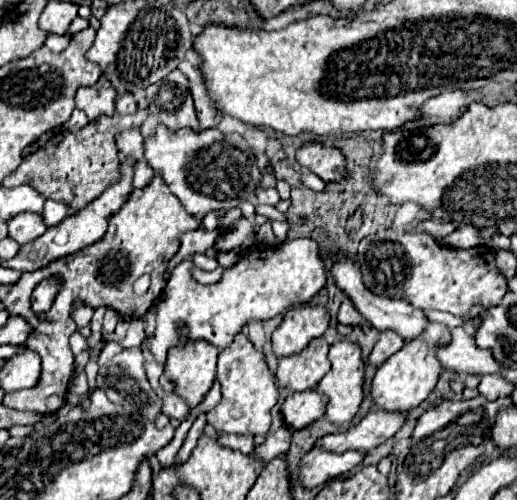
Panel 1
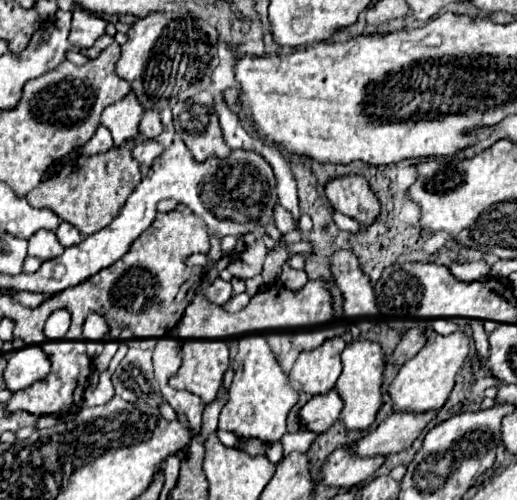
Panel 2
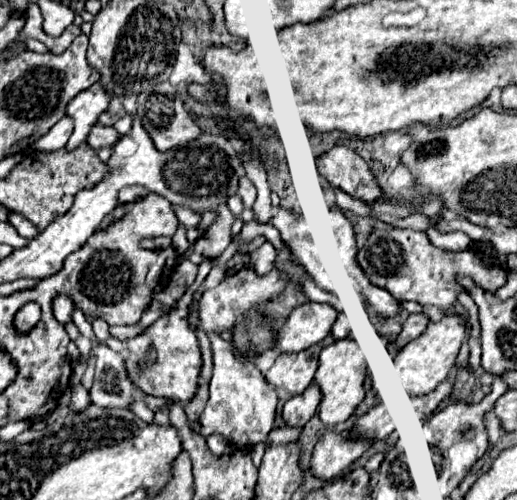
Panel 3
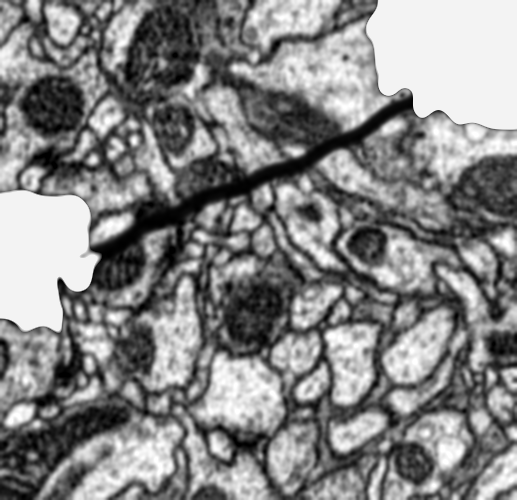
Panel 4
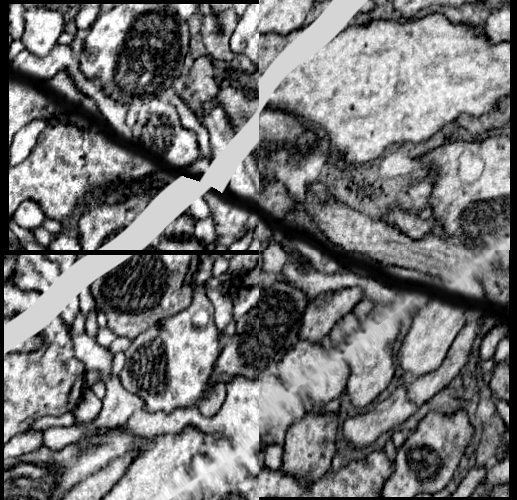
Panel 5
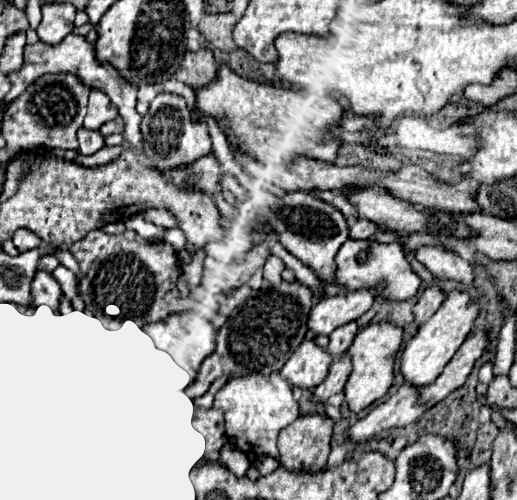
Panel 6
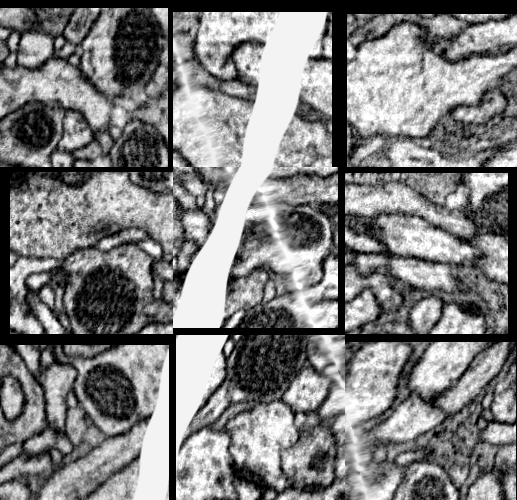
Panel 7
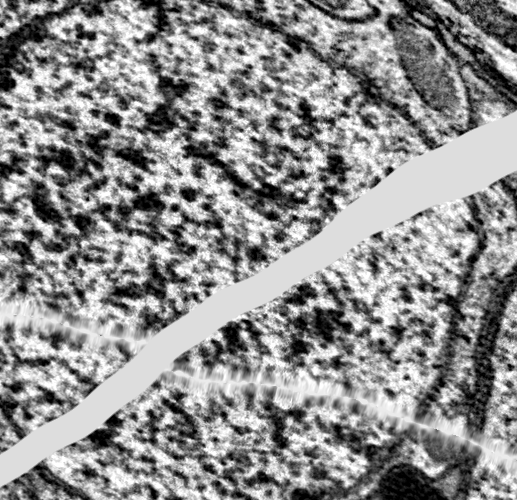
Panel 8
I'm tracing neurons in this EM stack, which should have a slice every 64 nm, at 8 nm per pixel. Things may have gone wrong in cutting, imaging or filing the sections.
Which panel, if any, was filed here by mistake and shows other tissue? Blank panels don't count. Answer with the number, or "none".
8

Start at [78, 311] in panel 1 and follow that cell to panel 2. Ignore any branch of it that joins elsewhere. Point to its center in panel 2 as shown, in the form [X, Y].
[96, 326]

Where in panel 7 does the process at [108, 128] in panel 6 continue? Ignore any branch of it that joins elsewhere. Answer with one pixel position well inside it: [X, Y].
[94, 149]

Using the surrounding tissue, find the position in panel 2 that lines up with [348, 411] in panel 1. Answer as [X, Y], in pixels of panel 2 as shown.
[361, 418]

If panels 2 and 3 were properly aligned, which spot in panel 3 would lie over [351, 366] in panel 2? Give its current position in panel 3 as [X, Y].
[327, 367]

